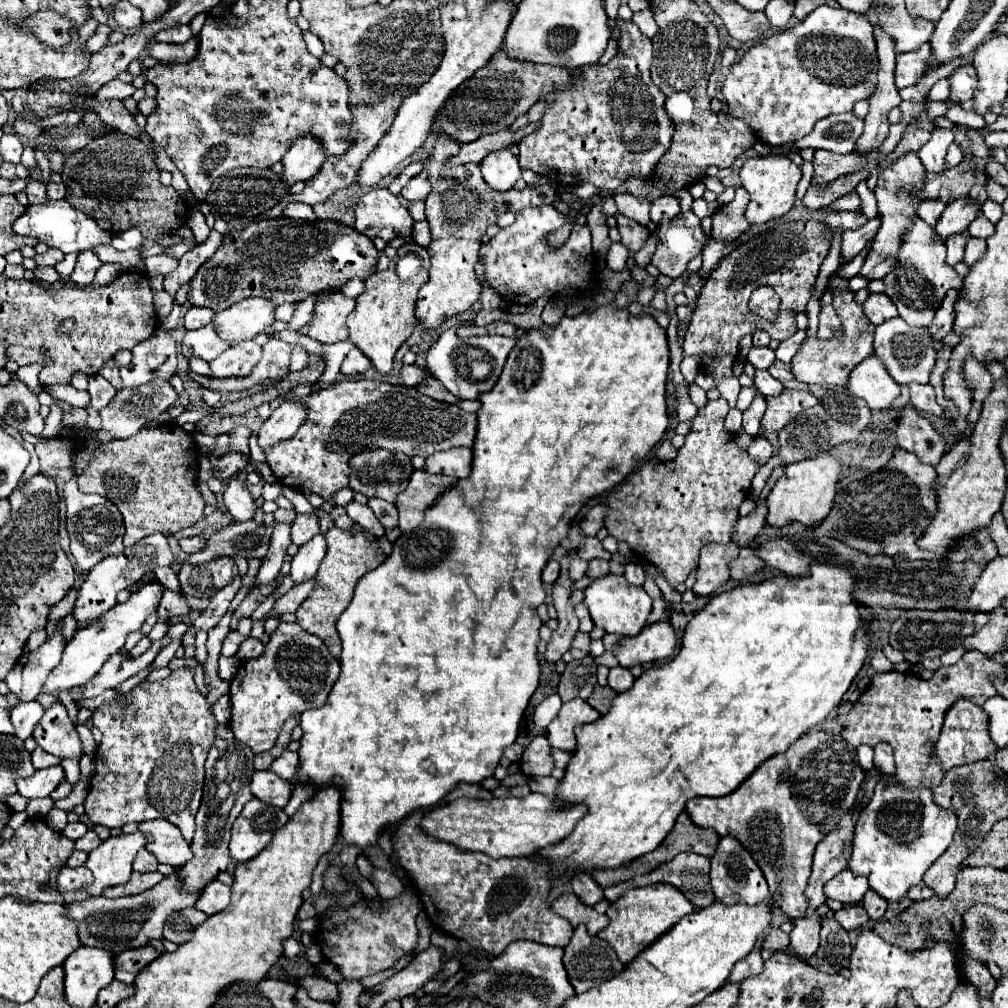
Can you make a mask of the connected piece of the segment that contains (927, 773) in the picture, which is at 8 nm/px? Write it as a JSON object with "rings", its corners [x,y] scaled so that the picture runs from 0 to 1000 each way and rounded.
{"rings":[[[959,647],[949,659],[932,663],[922,675],[916,675],[904,667],[870,667],[844,706],[840,710],[826,712],[822,716],[822,724],[834,728],[846,740],[868,740],[872,736],[882,736],[890,754],[890,774],[900,782],[928,782],[932,780],[938,766],[932,756],[926,754],[926,740],[932,734],[939,704],[953,692],[975,700],[983,690],[989,688],[981,675],[981,669],[995,671],[995,665],[997,659],[985,657],[971,647]]]}

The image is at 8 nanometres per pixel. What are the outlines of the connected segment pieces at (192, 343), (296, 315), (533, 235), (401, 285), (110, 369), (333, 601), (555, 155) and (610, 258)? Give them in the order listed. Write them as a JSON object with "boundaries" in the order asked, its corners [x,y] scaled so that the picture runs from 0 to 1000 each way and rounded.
{"boundaries":[[[[205,321],[201,325],[195,327],[186,327],[180,339],[180,351],[188,357],[188,355],[199,355],[203,359],[213,357],[221,347],[225,347],[225,339],[221,339],[211,321]]],[[[305,296],[303,300],[295,302],[293,310],[291,310],[291,315],[287,317],[287,327],[301,327],[301,323],[309,317],[309,310],[311,310],[311,304],[313,304],[314,296]]],[[[549,204],[523,206],[513,212],[511,222],[499,226],[491,236],[477,244],[475,258],[481,262],[477,284],[491,288],[509,302],[527,302],[535,294],[553,294],[559,286],[584,286],[588,280],[588,248],[584,224],[570,222],[564,238],[557,246],[541,242],[541,234],[561,222],[563,214]]],[[[402,240],[394,248],[394,254],[402,254],[406,250],[414,252],[416,256],[420,256],[418,270],[414,270],[408,278],[398,278],[394,274],[390,262],[382,270],[372,270],[368,276],[362,278],[362,288],[360,288],[360,292],[354,294],[354,304],[352,304],[350,312],[344,315],[346,337],[350,337],[350,341],[360,351],[364,351],[368,361],[378,371],[386,371],[390,367],[390,353],[392,353],[394,345],[408,333],[410,325],[414,323],[414,317],[412,317],[414,290],[416,290],[416,286],[424,280],[426,275],[425,268],[427,264],[424,248],[420,244],[416,244],[416,242],[412,242],[412,240]]],[[[108,357],[108,359],[106,359],[106,363],[102,363],[102,365],[100,365],[100,373],[102,373],[102,375],[106,375],[106,377],[116,385],[116,387],[120,385],[120,383],[118,383],[118,365],[114,363],[114,359],[112,359],[112,357]]],[[[354,520],[350,524],[346,524],[346,526],[336,526],[336,524],[330,522],[330,524],[326,524],[322,528],[322,536],[324,536],[324,550],[322,550],[322,554],[320,554],[320,558],[318,558],[318,562],[314,565],[314,571],[313,571],[313,585],[297,601],[293,611],[295,611],[295,619],[301,625],[314,629],[322,637],[326,647],[332,653],[336,653],[336,649],[338,649],[338,635],[336,635],[332,617],[338,611],[338,607],[344,603],[344,599],[348,597],[350,583],[352,583],[354,575],[360,569],[372,565],[376,560],[380,560],[384,552],[376,544],[374,534],[368,532],[366,528],[362,528]]],[[[614,20],[614,34],[614,52],[606,62],[578,65],[566,87],[539,95],[543,107],[533,129],[515,141],[519,169],[529,169],[555,183],[586,181],[606,190],[622,177],[644,177],[650,171],[652,161],[666,145],[668,121],[658,107],[660,93],[644,75],[646,40],[622,20]]],[[[606,242],[606,248],[602,252],[602,266],[608,270],[616,270],[620,266],[624,248],[618,242]]]]}

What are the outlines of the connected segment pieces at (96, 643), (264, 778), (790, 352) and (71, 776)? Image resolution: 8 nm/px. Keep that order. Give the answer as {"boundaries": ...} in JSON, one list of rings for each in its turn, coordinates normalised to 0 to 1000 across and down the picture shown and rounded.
{"boundaries":[[[[150,577],[150,579],[144,579],[138,587],[132,587],[128,591],[126,597],[122,599],[114,599],[114,603],[110,603],[108,607],[104,607],[96,619],[90,619],[86,623],[78,623],[74,633],[70,637],[66,637],[64,645],[63,645],[63,655],[61,659],[49,669],[45,681],[43,681],[43,687],[51,688],[55,685],[68,685],[72,681],[82,681],[84,677],[88,677],[102,661],[102,657],[118,647],[126,635],[126,631],[130,627],[136,627],[142,617],[146,615],[146,611],[150,607],[154,607],[154,603],[158,601],[158,595],[160,595],[160,579],[158,577]]],[[[255,764],[249,772],[249,786],[253,792],[271,798],[271,800],[285,800],[287,792],[289,792],[289,778],[281,772],[277,772],[273,766],[269,764]]],[[[793,327],[793,329],[787,331],[785,335],[777,337],[777,339],[773,341],[773,345],[769,347],[769,349],[771,349],[771,355],[773,355],[775,359],[785,359],[787,353],[793,349],[795,341],[799,339],[799,335],[801,335],[801,327]]],[[[68,752],[68,754],[61,754],[61,760],[64,764],[64,772],[74,778],[78,774],[78,754],[74,752]]]]}

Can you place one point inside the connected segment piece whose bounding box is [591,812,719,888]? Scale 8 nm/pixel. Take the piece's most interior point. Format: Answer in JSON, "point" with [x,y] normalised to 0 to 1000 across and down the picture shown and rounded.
{"point":[680,830]}

